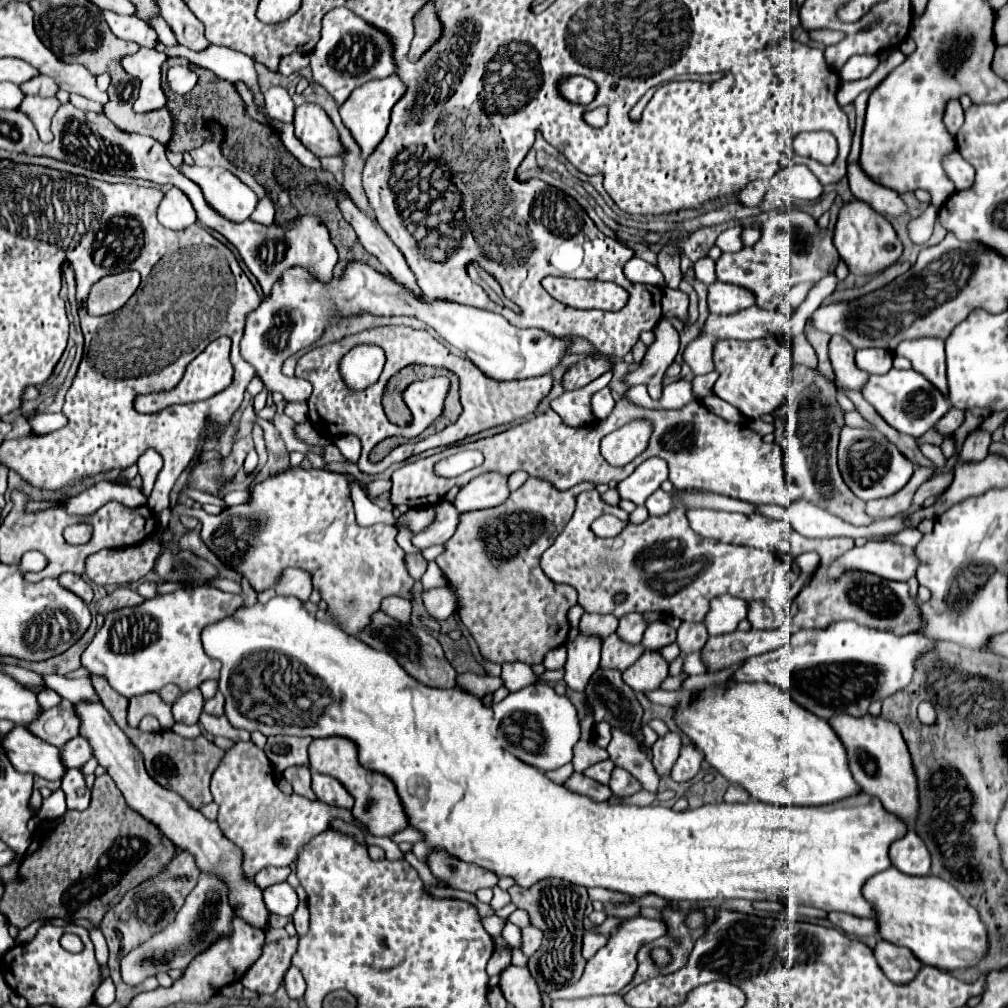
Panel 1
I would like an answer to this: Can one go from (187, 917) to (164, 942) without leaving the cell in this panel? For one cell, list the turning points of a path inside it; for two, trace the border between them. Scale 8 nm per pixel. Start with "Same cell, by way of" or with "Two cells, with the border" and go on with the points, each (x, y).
Same cell, by way of (176, 930)

